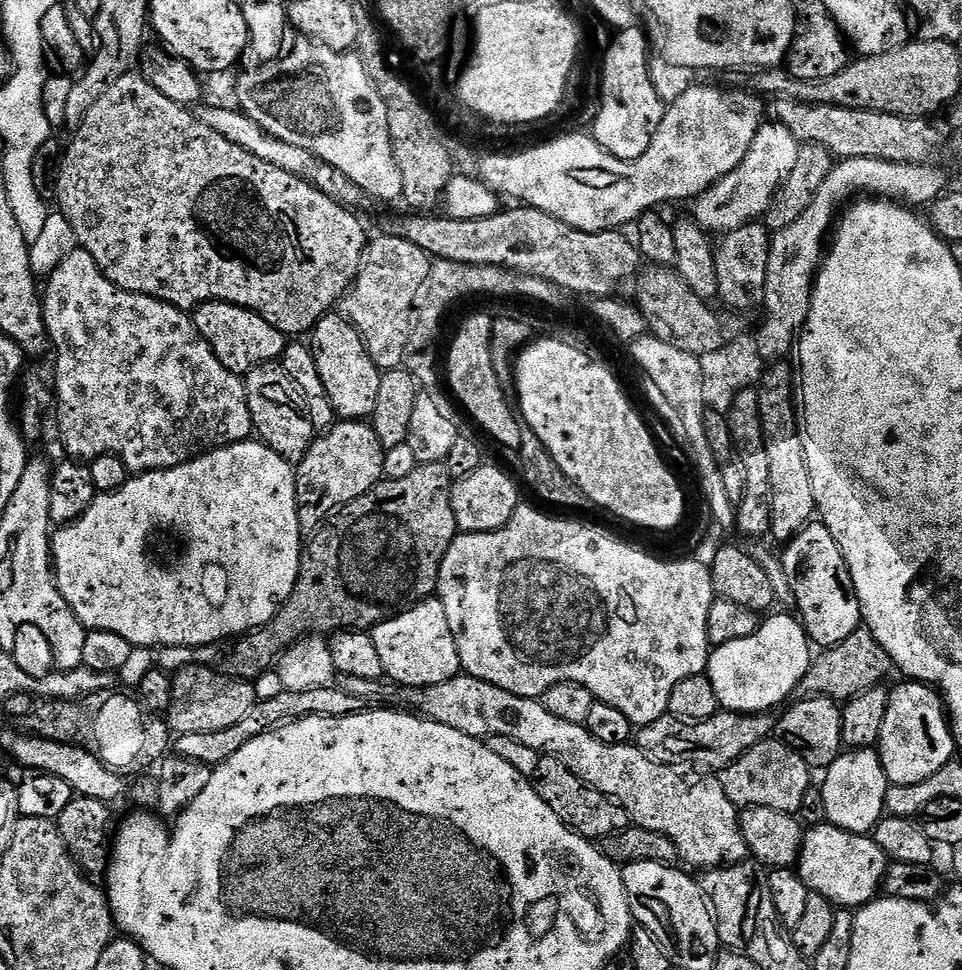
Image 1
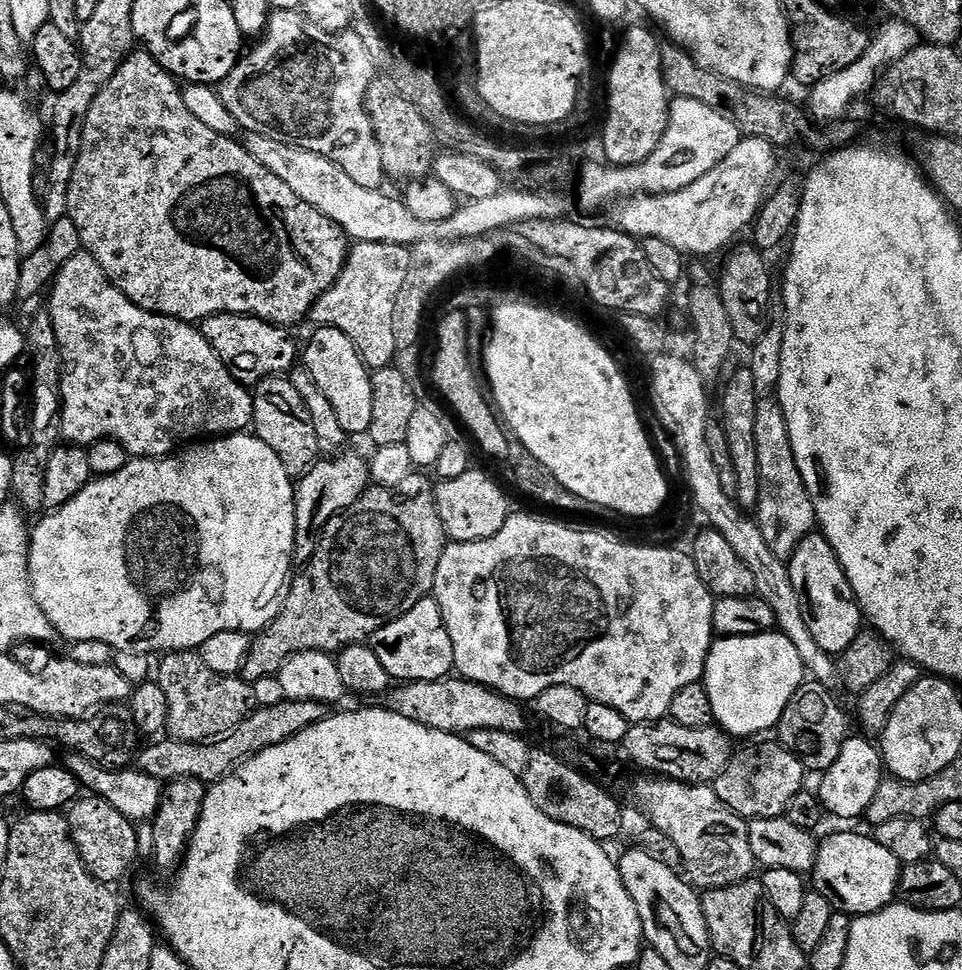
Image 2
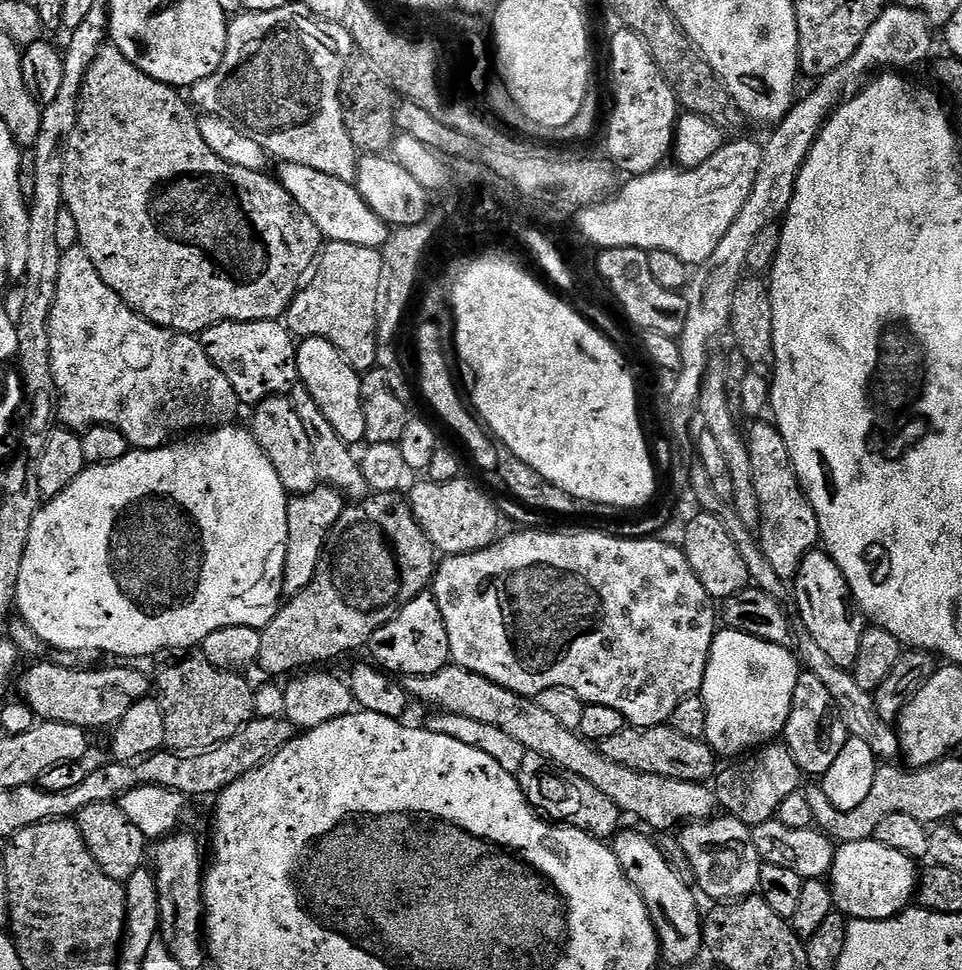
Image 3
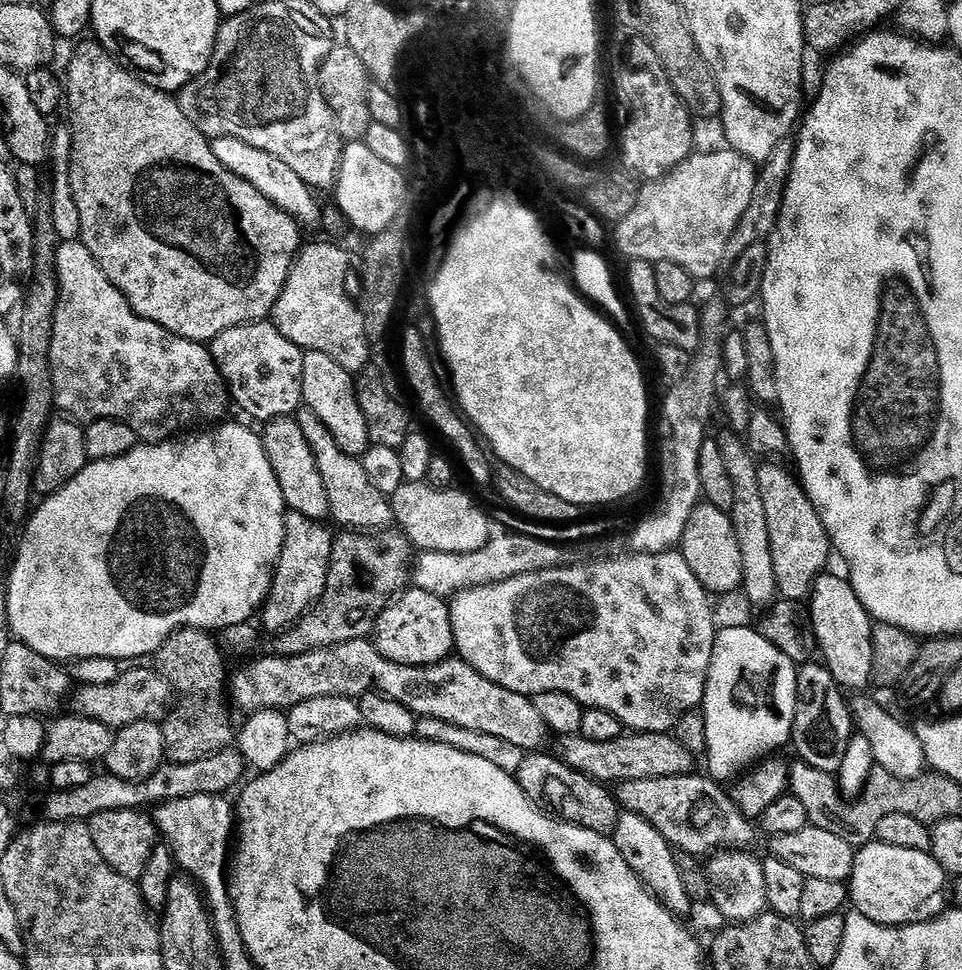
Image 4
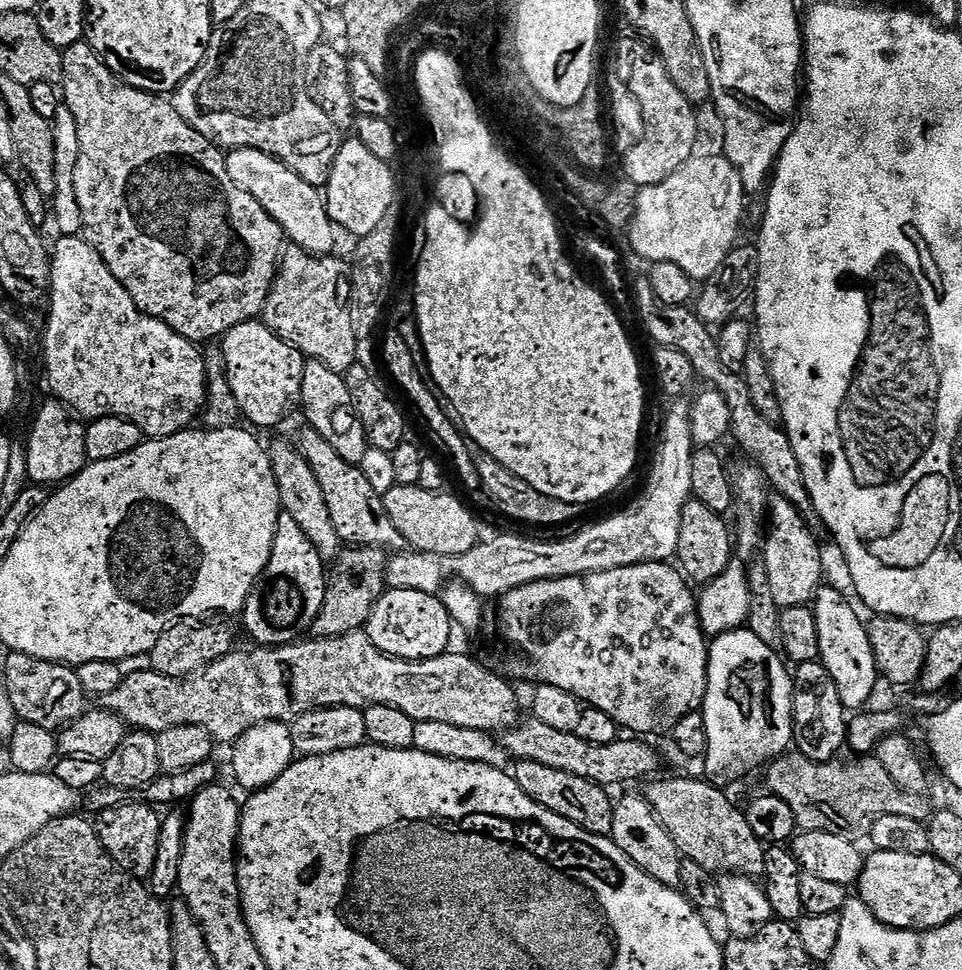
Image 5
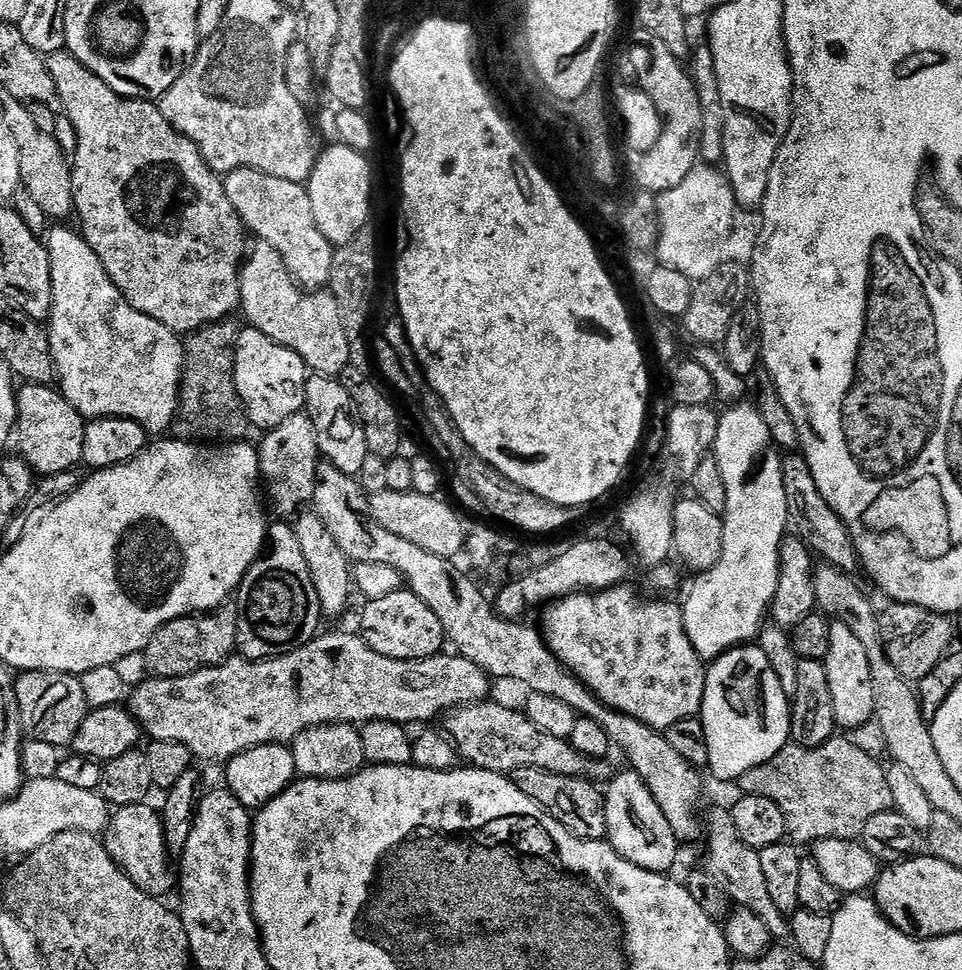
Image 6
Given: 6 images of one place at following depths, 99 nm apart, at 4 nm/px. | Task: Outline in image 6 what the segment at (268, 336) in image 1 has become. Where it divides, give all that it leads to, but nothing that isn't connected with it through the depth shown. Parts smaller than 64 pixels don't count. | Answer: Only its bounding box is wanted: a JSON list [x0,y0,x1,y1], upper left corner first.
[234,326,310,430]

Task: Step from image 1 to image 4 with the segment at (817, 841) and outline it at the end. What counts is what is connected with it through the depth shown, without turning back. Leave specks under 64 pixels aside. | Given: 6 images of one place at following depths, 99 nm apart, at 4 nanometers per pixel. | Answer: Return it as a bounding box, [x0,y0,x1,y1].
[846,842,946,928]

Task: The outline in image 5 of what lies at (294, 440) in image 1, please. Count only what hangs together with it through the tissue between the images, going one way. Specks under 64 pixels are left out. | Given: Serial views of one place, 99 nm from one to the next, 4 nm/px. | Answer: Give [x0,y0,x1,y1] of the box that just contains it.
[267,440,342,561]

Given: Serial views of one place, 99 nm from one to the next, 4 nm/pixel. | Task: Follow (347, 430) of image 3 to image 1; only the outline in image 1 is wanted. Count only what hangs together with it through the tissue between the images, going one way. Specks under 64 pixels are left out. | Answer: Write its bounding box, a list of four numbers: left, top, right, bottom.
[310,314,381,421]

